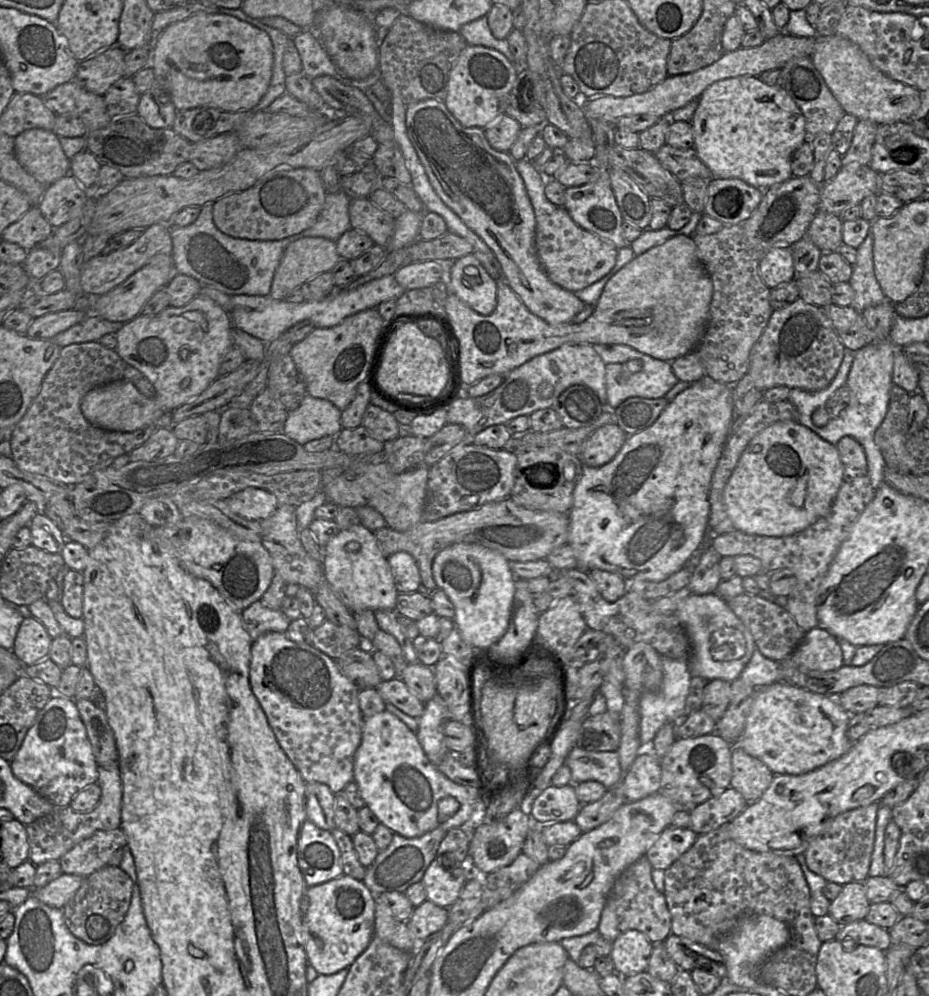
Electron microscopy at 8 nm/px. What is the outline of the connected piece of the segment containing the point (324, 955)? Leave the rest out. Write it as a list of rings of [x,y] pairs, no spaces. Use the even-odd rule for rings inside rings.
[[[345,874],[307,887],[305,895],[309,904],[303,915],[303,940],[308,964],[324,975],[350,967],[374,936],[376,895],[362,880]]]

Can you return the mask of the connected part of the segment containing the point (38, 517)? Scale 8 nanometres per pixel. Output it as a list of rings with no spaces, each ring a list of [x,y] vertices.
[[[43,511],[37,512],[30,521],[29,527],[33,546],[50,553],[61,553],[67,539]]]

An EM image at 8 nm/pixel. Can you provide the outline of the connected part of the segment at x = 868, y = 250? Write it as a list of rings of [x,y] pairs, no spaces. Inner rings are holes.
[[[871,228],[856,251],[857,260],[852,266],[852,275],[849,280],[854,290],[851,307],[862,313],[866,308],[886,302],[889,299],[884,295],[875,276]]]

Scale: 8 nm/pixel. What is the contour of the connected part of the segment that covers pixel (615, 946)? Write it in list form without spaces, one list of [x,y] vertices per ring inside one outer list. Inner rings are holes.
[[[630,929],[612,942],[614,972],[622,977],[647,970],[653,943],[639,930]]]

